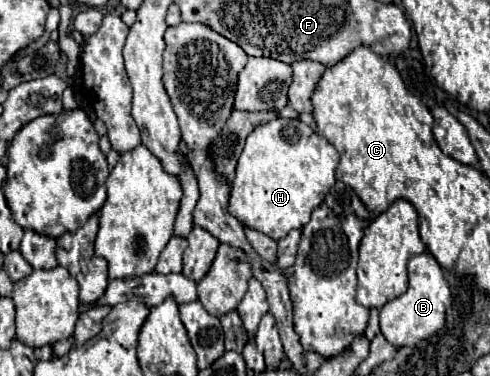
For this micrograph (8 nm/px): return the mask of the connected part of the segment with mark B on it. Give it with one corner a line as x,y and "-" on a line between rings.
432,253
414,255
408,263
410,287
404,295
388,301
380,311
380,329
382,335
394,347
414,347
422,339
434,335
444,327
444,315
452,304
452,295
448,281
444,279
444,271

